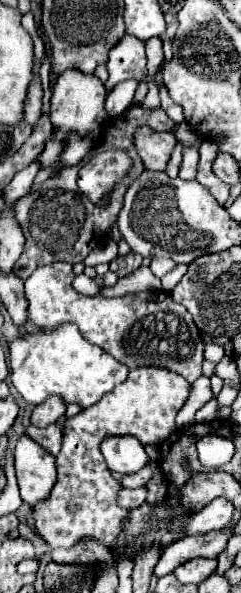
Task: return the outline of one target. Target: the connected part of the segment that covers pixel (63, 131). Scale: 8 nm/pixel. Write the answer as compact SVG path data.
M69 68L67 72L63 72L57 78L55 88L53 88L53 96L51 96L51 122L57 128L57 136L47 140L45 150L39 156L43 168L55 166L57 170L61 170L57 160L59 160L59 154L63 152L63 146L65 146L63 140L69 130L75 130L81 136L85 136L87 132L99 132L109 124L109 114L105 110L105 96L107 96L107 90L105 90L103 82L93 74L83 74L77 68Z

